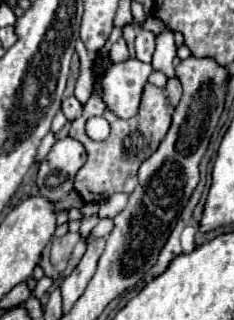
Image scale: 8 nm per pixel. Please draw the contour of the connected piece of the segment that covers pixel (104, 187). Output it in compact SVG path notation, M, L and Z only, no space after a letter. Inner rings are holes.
M152 83L144 85L142 99L140 99L140 109L132 119L116 117L104 103L102 87L96 87L94 93L90 95L88 103L84 105L82 117L74 119L72 127L70 127L70 137L80 139L80 143L84 143L84 147L88 151L88 161L78 171L76 183L74 183L74 189L80 193L80 197L84 201L100 203L100 201L108 199L114 193L132 193L136 183L138 183L138 179L136 179L138 167L144 159L148 159L158 149L160 141L164 139L164 135L170 129L170 117L172 117L172 109L170 109L170 103L164 95L164 89L160 89ZM94 115L104 117L112 127L108 139L104 139L104 141L92 141L86 135L86 119L90 119Z

